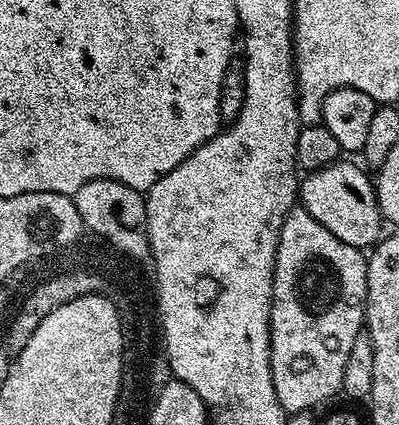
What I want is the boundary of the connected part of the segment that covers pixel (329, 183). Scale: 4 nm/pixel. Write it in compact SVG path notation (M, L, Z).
M338 162L318 172L310 172L300 181L299 204L309 211L317 224L322 224L334 240L347 242L350 248L369 250L382 239L383 217L377 204L377 190L364 167Z

